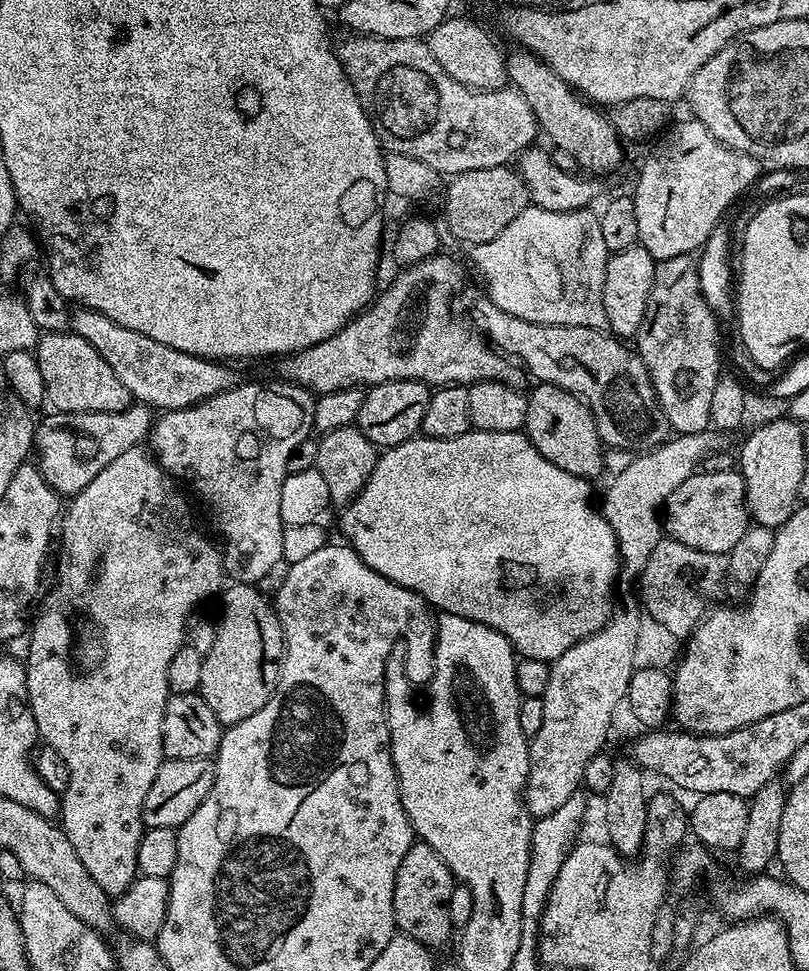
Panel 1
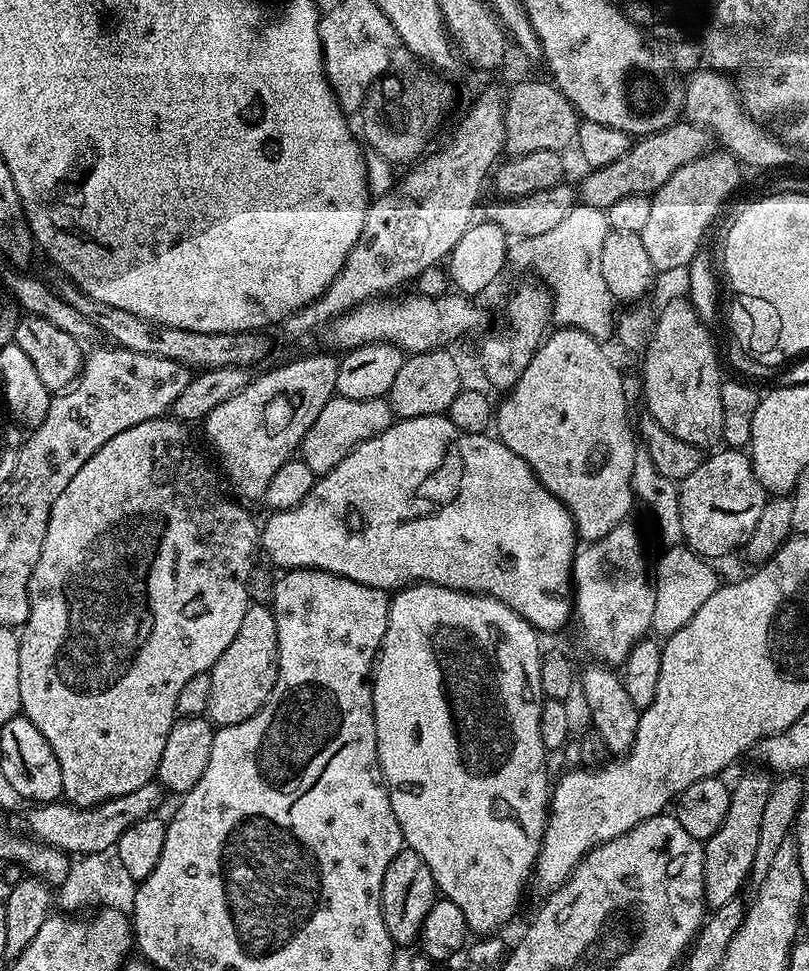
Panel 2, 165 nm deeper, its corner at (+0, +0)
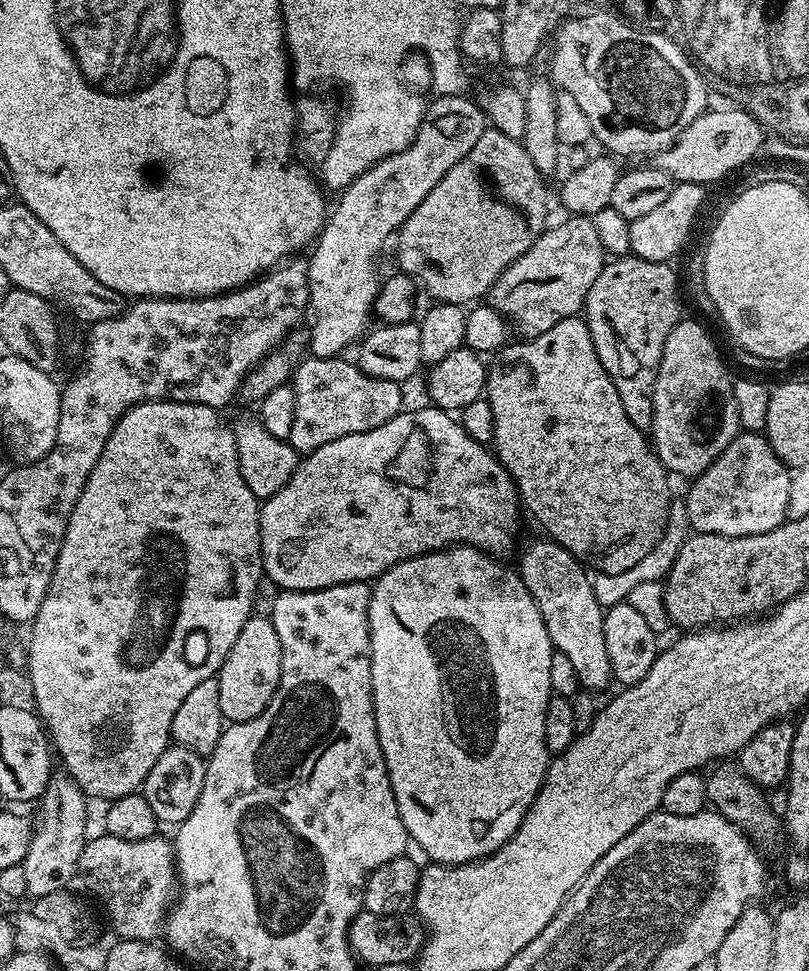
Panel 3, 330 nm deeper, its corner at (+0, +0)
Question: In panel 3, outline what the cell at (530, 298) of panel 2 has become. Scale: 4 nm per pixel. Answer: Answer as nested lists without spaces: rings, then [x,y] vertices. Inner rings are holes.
[[[569,215],[564,219],[568,220],[546,227],[533,245],[513,264],[506,266],[501,276],[492,284],[490,304],[504,316],[515,331],[517,328],[521,332],[521,337],[537,336],[550,330],[550,326],[555,326],[557,322],[562,322],[562,318],[577,315],[584,307],[586,294],[590,294],[590,286],[594,286],[594,278],[598,278],[598,274],[602,274],[604,269],[606,253],[591,218]]]

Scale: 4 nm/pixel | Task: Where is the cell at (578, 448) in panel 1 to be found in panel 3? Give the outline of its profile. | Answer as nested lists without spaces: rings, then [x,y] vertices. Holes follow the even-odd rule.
[[[579,315],[562,318],[555,326],[550,326],[542,334],[519,341],[521,344],[509,343],[500,348],[491,357],[486,368],[486,398],[490,402],[490,410],[494,410],[494,454],[500,459],[500,465],[510,474],[516,484],[518,499],[528,512],[545,528],[547,535],[556,543],[561,544],[568,553],[576,557],[581,564],[587,566],[593,573],[622,574],[624,570],[637,566],[638,562],[654,549],[666,530],[668,512],[674,501],[674,494],[668,489],[670,473],[664,463],[656,456],[649,437],[626,418],[626,410],[622,410],[622,401],[618,399],[618,390],[614,390],[614,382],[610,382],[610,374],[602,366],[598,354],[594,350],[594,342],[590,338],[588,323]]]

